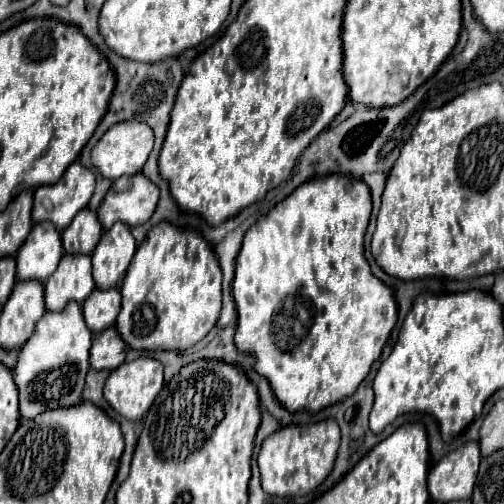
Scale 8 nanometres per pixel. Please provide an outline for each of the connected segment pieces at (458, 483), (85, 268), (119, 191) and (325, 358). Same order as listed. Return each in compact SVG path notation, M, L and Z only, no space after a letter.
M469 441L463 447L447 453L431 467L427 489L433 501L447 503L449 499L471 499L479 471L479 443Z
M63 255L55 273L45 283L47 311L61 311L69 299L83 303L93 291L91 257L89 255Z
M143 173L121 177L113 181L97 215L105 229L123 221L125 225L141 225L151 219L159 201L159 187L153 185Z
M333 173L333 175L323 175L323 177L313 177L299 185L287 199L283 199L277 207L269 211L267 217L259 219L243 237L243 247L237 255L237 267L235 267L235 281L233 281L233 297L239 313L239 323L237 323L237 333L235 333L235 343L239 351L253 353L257 363L255 369L259 375L267 377L273 393L277 399L281 399L283 407L289 407L289 411L319 411L325 409L349 395L355 393L357 385L367 377L371 365L379 359L383 345L389 339L391 329L397 323L397 303L395 303L395 291L385 285L381 279L377 279L369 263L363 255L363 237L367 231L367 223L371 217L371 191L361 179L353 179L343 173Z

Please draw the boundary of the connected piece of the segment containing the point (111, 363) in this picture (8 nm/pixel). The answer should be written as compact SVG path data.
M109 327L105 331L101 331L101 335L93 337L93 345L89 351L89 361L91 367L101 371L101 369L117 369L123 361L125 361L125 351L127 345L121 339L121 335L117 333L115 327Z

